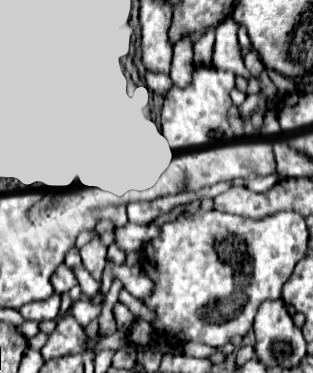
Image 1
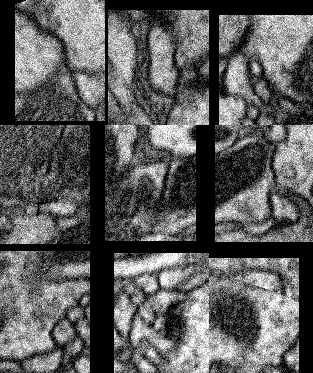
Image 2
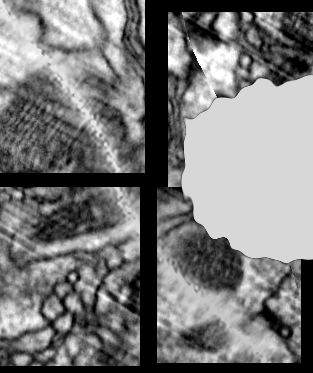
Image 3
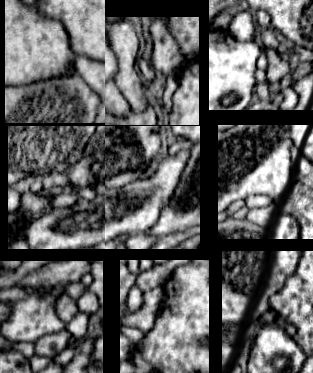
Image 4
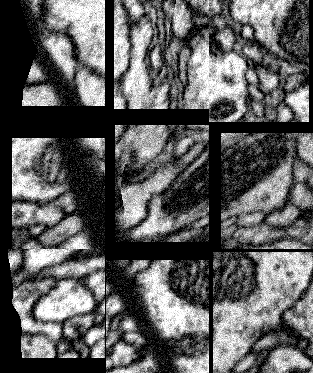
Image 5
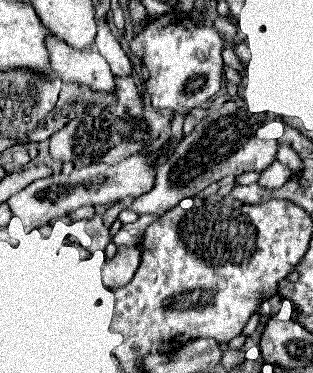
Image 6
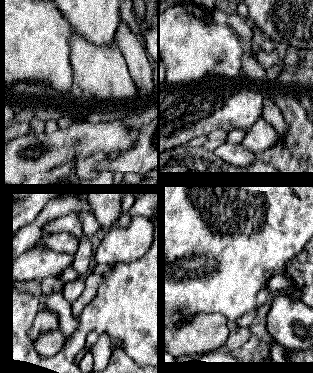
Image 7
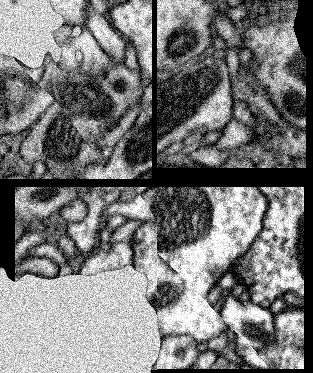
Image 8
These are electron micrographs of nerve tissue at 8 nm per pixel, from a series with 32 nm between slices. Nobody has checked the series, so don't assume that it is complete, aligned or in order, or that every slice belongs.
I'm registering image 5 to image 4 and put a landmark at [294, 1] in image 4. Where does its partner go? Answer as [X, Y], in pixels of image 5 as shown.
[277, 14]

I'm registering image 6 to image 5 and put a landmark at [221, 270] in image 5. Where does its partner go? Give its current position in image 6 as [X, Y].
[226, 233]

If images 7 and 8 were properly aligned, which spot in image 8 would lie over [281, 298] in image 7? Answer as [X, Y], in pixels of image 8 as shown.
[230, 298]

